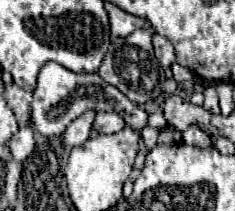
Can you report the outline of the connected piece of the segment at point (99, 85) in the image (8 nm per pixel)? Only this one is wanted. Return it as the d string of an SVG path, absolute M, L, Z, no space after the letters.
M46 63L38 75L38 85L34 89L32 101L32 125L46 137L62 135L68 123L78 119L86 111L114 111L118 113L128 127L134 131L142 131L148 125L148 113L142 105L132 103L124 93L120 93L114 85L100 79L98 73L74 73L58 63Z

